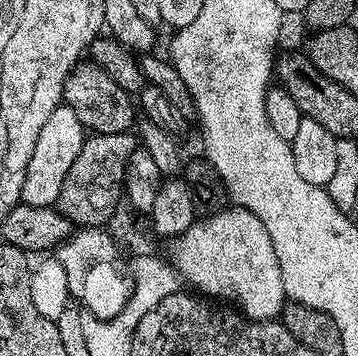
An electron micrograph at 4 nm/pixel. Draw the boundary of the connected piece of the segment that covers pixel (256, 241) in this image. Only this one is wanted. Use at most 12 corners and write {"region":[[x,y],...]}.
{"region":[[252,211],[204,214],[170,262],[196,292],[274,320],[277,255]]}

